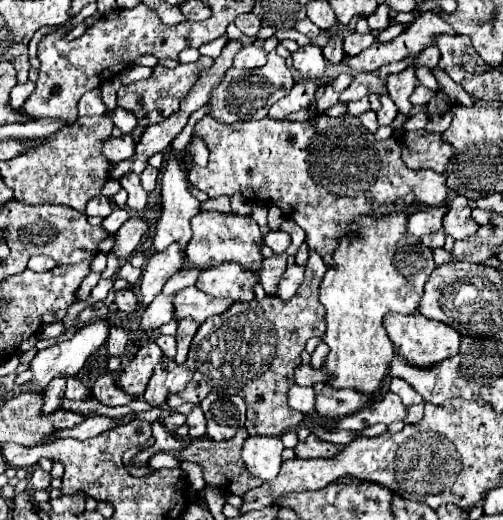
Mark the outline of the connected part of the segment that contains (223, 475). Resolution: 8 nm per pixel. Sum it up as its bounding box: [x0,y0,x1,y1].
[168,427,262,496]

